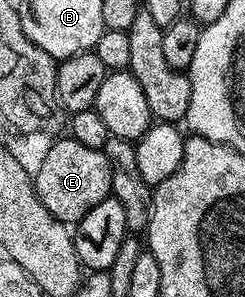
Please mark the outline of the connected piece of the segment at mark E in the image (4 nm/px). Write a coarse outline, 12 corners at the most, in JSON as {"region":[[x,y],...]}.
{"region":[[64,135],[34,169],[38,199],[75,227],[112,191],[103,149]]}

